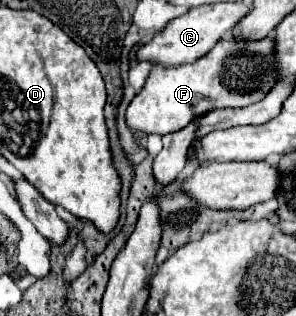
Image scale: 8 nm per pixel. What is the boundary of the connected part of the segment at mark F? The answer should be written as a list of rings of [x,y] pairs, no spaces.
[[[222,38],[208,54],[198,58],[198,62],[174,66],[170,70],[154,66],[146,78],[144,88],[126,108],[126,124],[128,128],[144,134],[170,134],[184,128],[198,114],[226,106],[242,108],[254,104],[262,100],[276,82],[278,72],[274,68],[272,38],[258,42]]]

